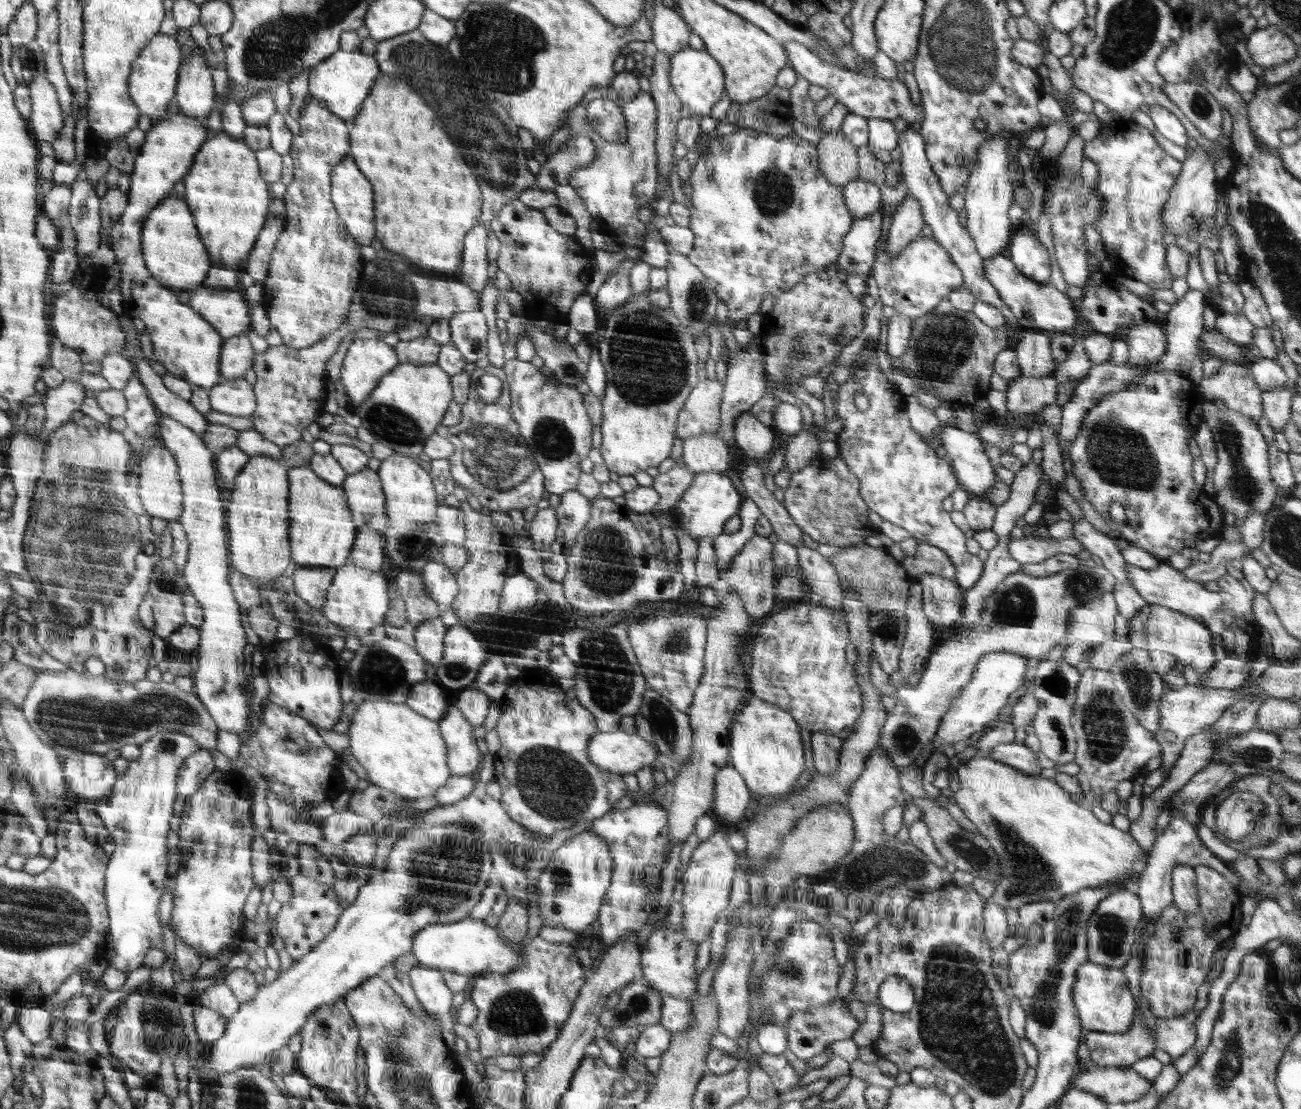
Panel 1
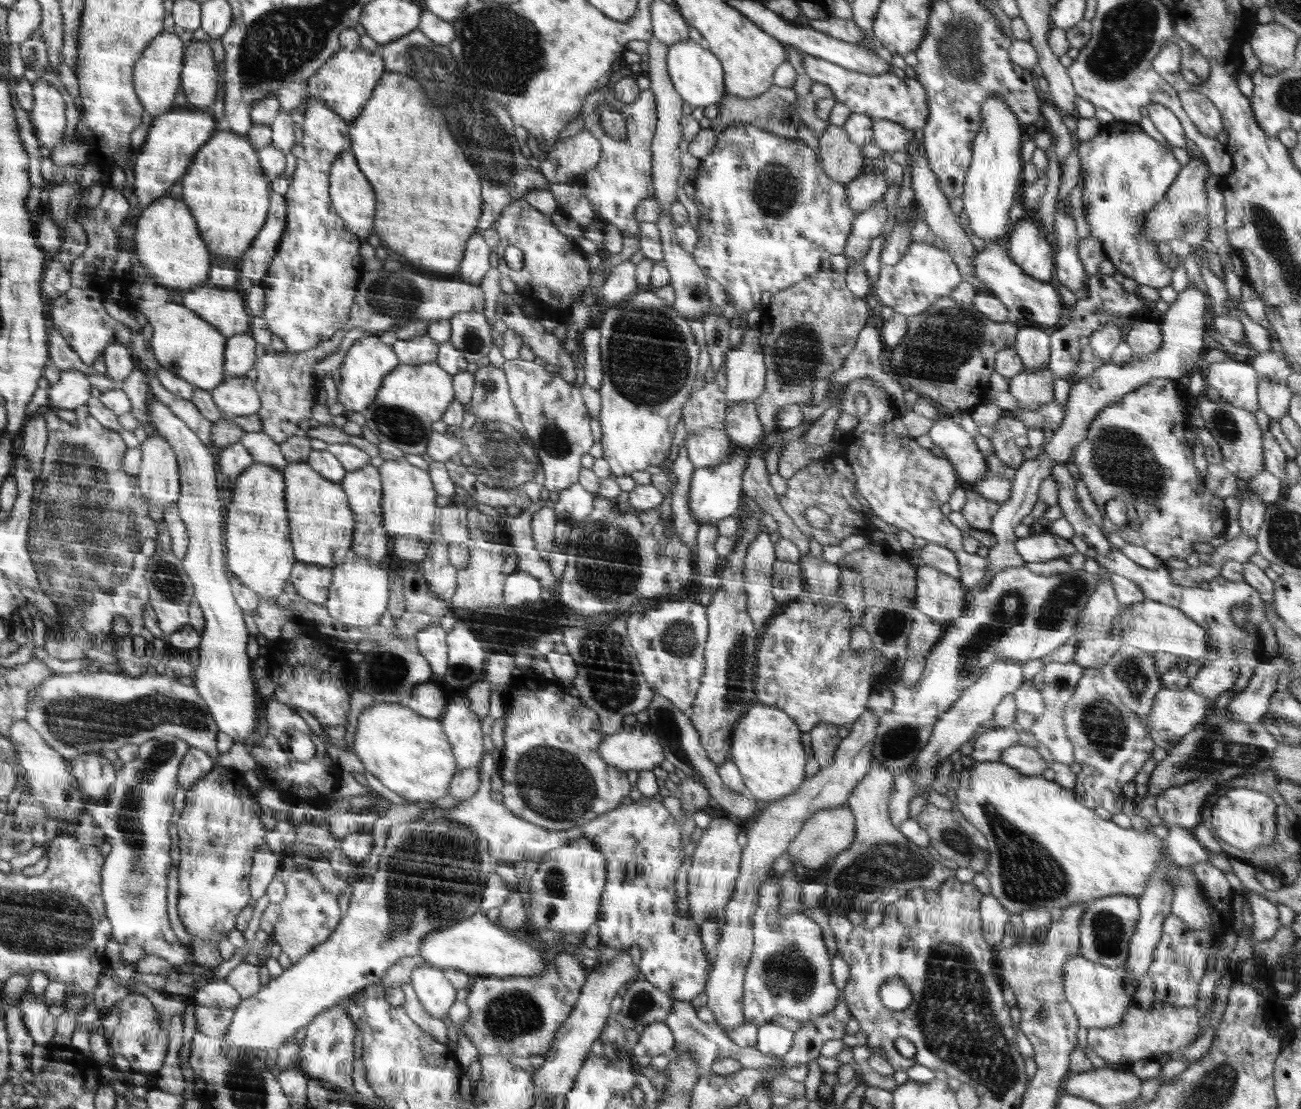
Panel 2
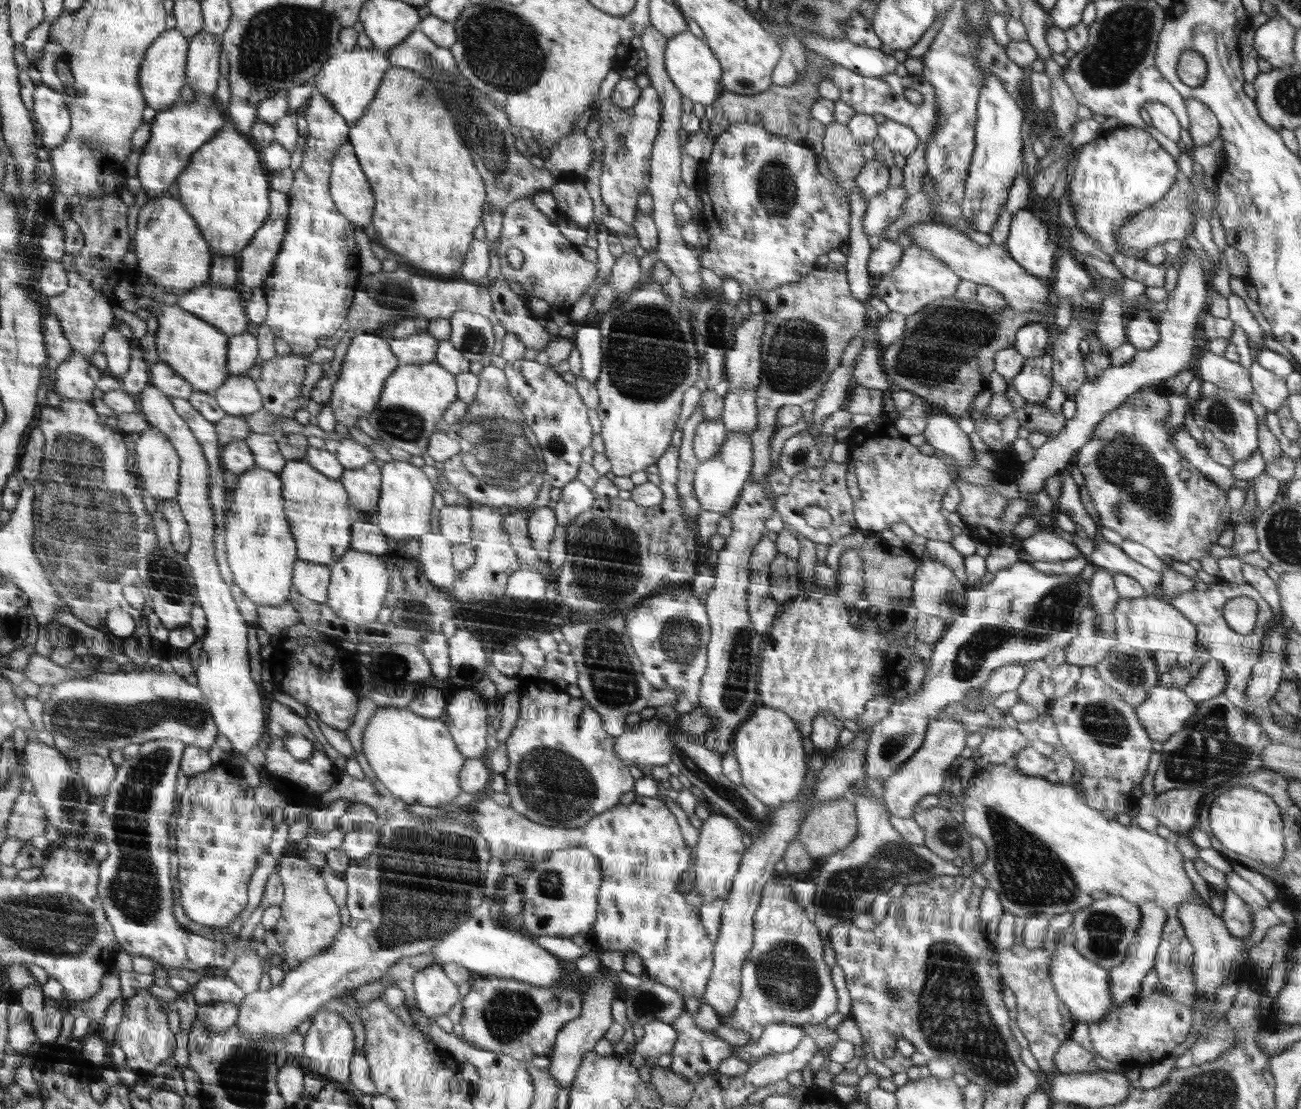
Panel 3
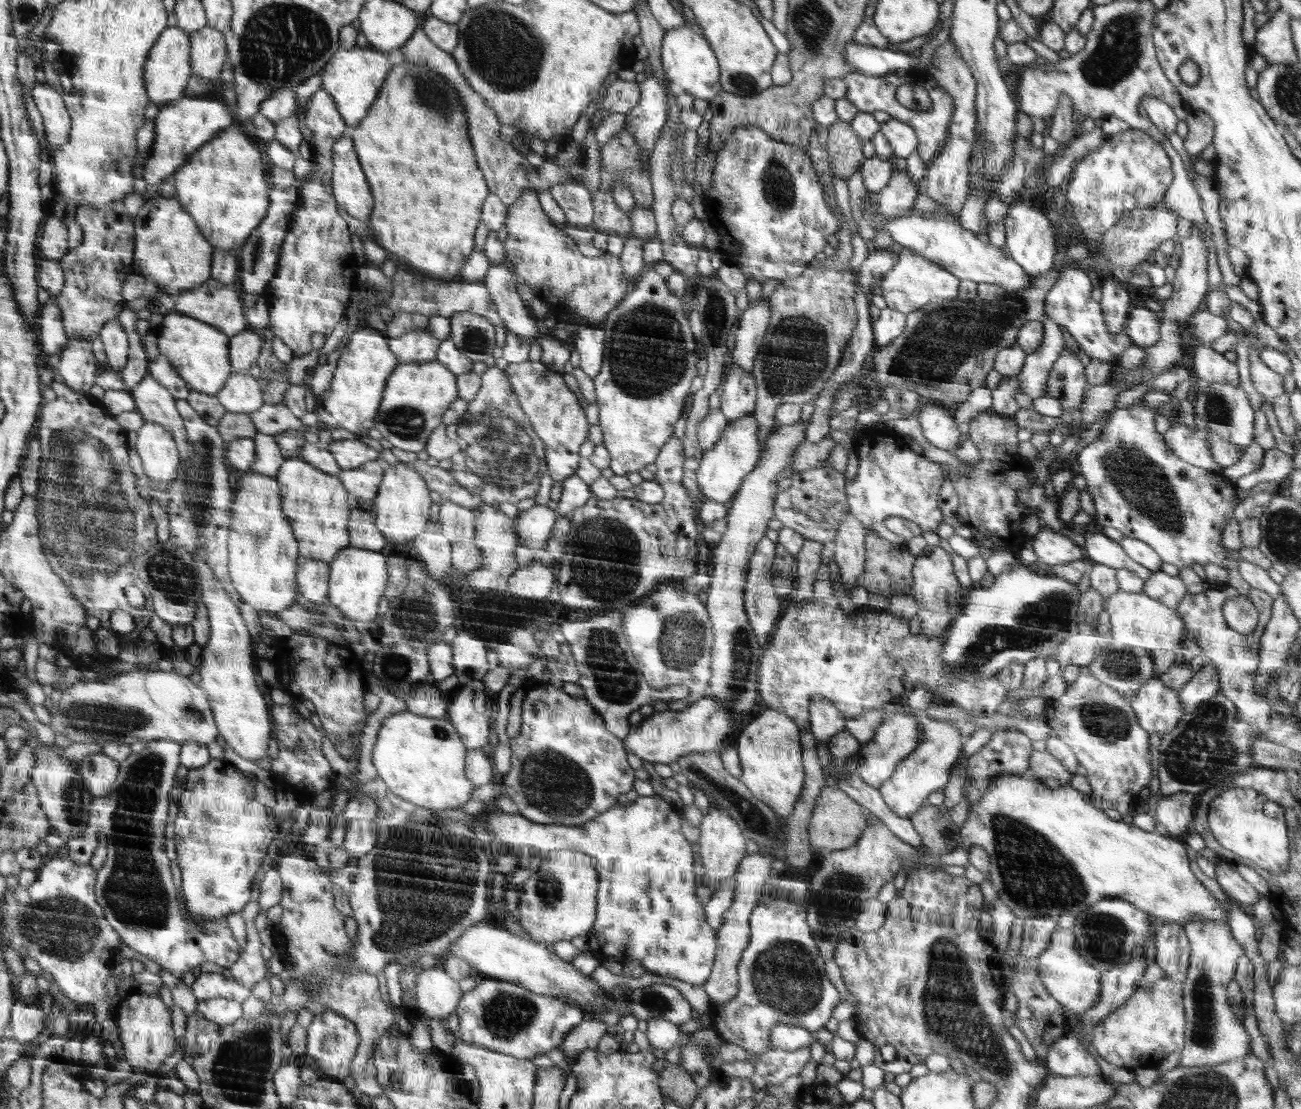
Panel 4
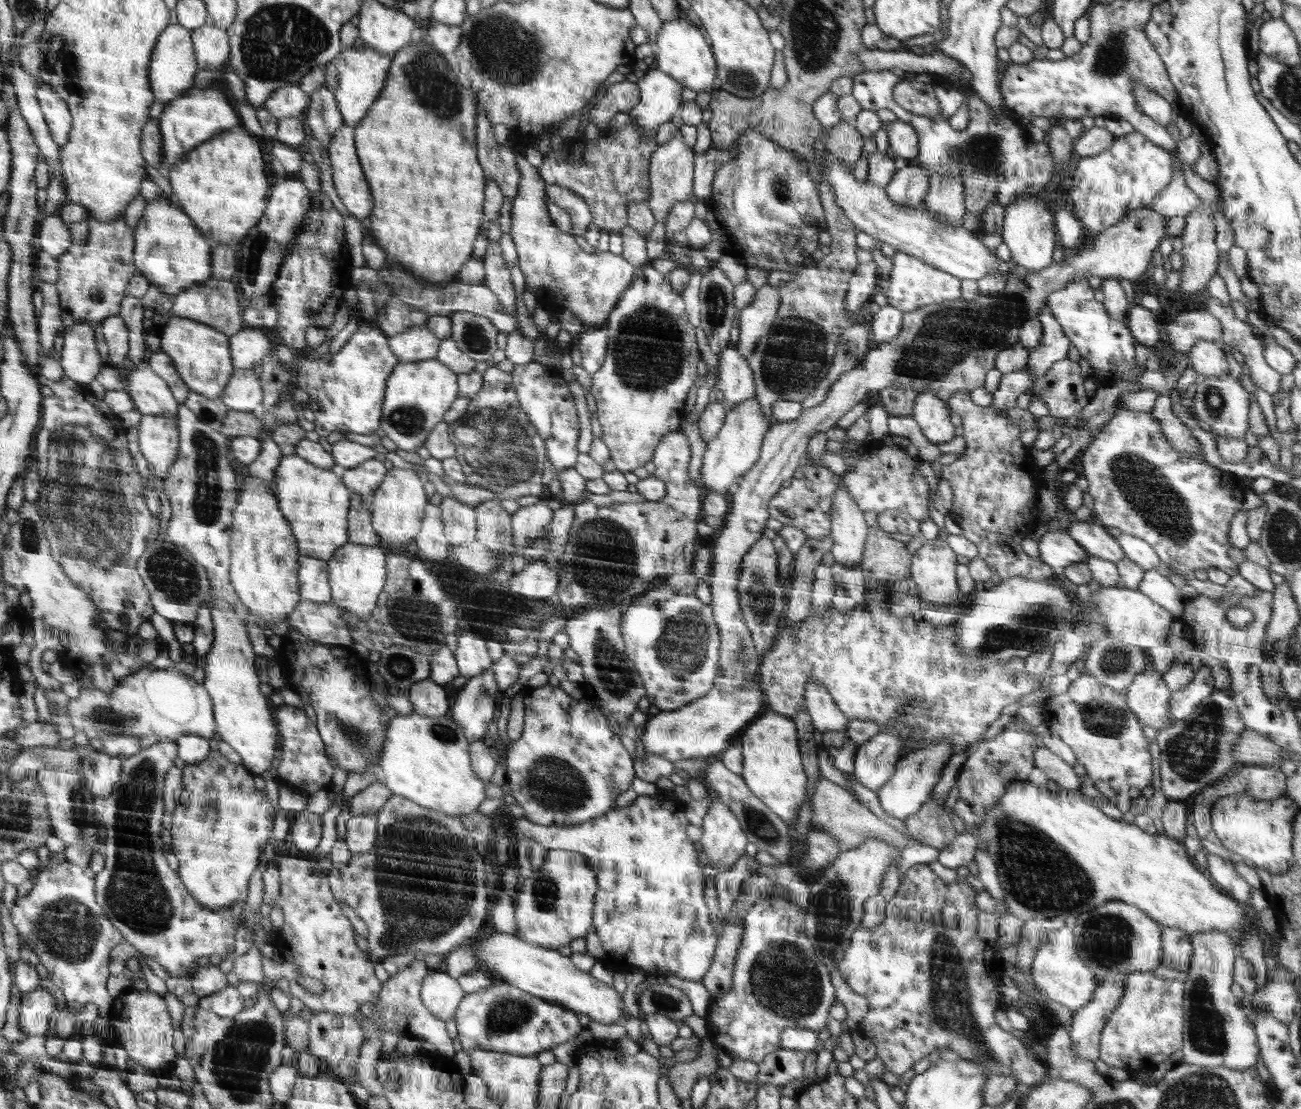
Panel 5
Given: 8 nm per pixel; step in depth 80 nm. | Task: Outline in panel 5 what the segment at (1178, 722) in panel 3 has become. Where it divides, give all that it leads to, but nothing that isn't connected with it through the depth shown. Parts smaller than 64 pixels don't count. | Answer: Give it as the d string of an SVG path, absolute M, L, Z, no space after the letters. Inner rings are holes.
M1151 664L1138 674L1123 692L1126 705L1137 716L1139 724L1157 731L1168 729L1170 724L1171 691L1165 686L1162 675Z

